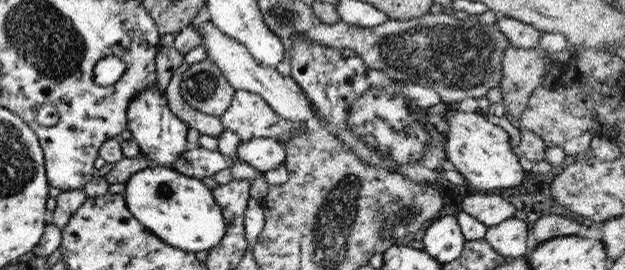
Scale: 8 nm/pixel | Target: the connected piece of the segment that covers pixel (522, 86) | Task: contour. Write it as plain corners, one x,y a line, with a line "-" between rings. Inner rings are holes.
507,48
501,52
501,88
502,106
505,115
518,130
526,130
521,126
520,115
524,111
526,102
533,90
539,88
543,82
546,67
557,66
560,68
563,64
554,63
545,57
545,52
539,48
519,49

